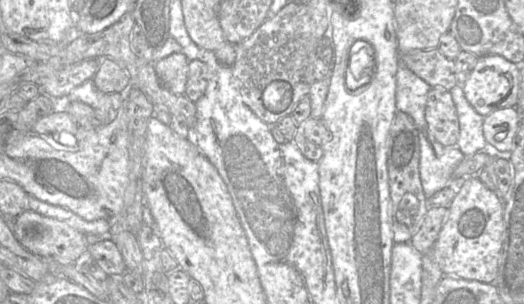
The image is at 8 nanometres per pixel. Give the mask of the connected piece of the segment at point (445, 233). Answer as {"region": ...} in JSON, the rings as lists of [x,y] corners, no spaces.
{"region":[[[477,176],[457,184],[457,193],[448,207],[447,219],[431,254],[445,276],[493,284],[504,239],[504,202],[498,192],[488,189]]]}

